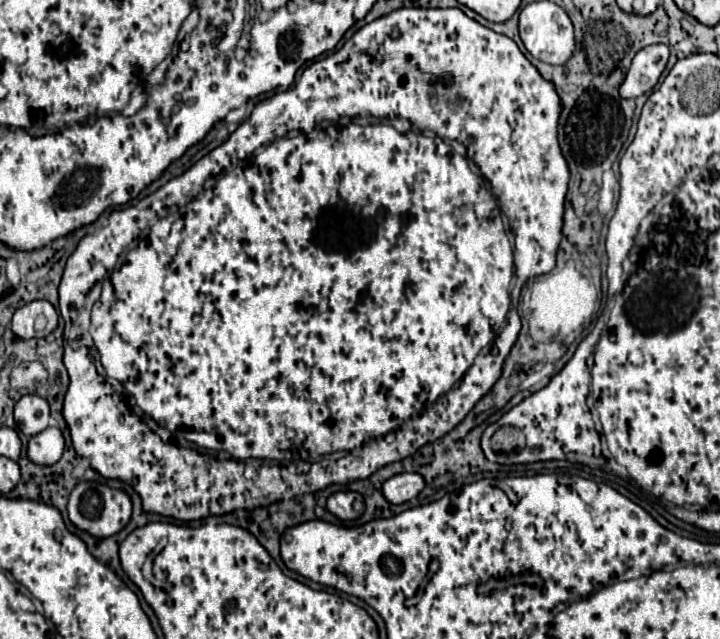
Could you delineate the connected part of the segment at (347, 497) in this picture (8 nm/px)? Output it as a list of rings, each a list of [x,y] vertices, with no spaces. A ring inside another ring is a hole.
[[[334,492],[328,498],[328,510],[338,516],[340,520],[356,520],[364,512],[364,500],[358,492]]]

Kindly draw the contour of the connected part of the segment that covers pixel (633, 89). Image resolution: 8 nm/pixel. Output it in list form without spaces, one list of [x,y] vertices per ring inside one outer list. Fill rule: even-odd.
[[[652,44],[652,46],[642,48],[634,56],[632,66],[620,86],[620,96],[638,98],[640,94],[652,90],[664,70],[666,62],[668,62],[668,46]]]

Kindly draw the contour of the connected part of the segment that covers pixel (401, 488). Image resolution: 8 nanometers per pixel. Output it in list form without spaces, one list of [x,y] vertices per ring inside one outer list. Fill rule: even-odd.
[[[402,472],[392,478],[388,478],[382,486],[382,492],[388,502],[392,504],[402,504],[418,496],[424,488],[424,478],[416,472]]]

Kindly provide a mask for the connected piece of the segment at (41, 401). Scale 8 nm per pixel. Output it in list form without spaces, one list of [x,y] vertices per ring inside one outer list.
[[[38,394],[22,396],[16,402],[14,418],[16,418],[18,428],[26,436],[34,436],[34,434],[42,432],[48,426],[48,418],[50,418],[50,408],[48,408],[46,398],[38,396]]]

